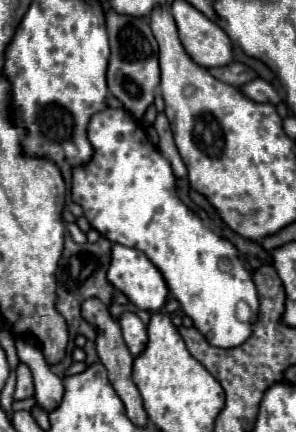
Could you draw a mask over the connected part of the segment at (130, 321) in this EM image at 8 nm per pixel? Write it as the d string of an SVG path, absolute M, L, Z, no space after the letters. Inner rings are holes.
M124 312L118 322L120 322L120 328L122 328L122 336L124 336L126 346L130 348L130 352L134 356L138 356L148 342L144 322L134 312Z

